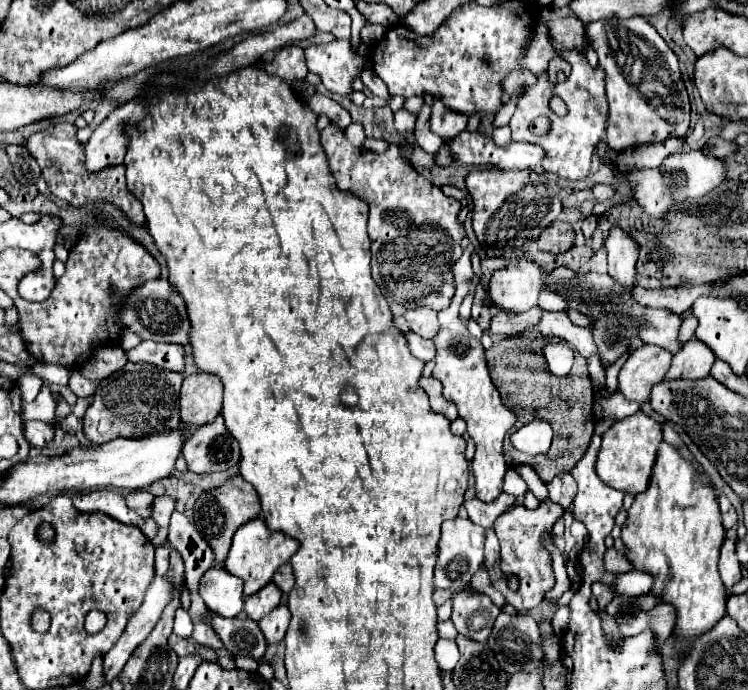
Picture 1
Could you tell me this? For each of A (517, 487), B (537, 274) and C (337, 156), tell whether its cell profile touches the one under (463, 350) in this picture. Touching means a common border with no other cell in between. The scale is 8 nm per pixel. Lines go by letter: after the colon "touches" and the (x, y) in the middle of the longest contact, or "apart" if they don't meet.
A: touches (503, 477)
B: apart
C: touches (448, 306)

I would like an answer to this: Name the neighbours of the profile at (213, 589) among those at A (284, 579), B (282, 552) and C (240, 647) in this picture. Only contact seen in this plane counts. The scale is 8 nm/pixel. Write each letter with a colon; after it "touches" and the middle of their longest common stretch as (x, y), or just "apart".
A: apart
B: touches (237, 576)
C: touches (220, 614)

